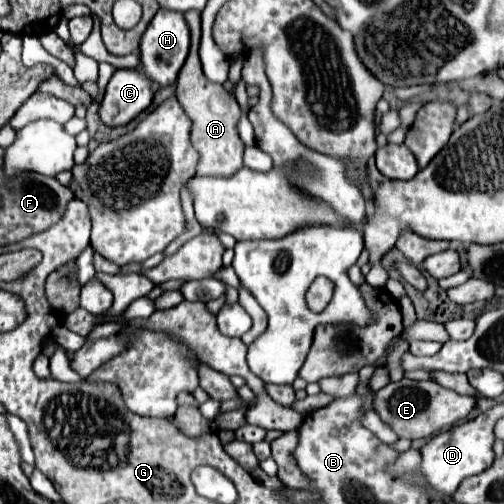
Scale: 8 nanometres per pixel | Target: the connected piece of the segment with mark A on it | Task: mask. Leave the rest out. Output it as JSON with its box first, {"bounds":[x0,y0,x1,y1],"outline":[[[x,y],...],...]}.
{"bounds":[175,10,245,176],"outline":[[[197,10],[185,12],[185,22],[191,30],[191,48],[189,48],[189,56],[179,72],[175,96],[177,96],[179,104],[183,106],[185,114],[193,122],[191,144],[201,156],[199,166],[197,166],[197,174],[201,174],[201,176],[233,176],[237,170],[243,168],[245,144],[237,132],[241,108],[231,92],[227,92],[221,84],[207,80],[203,70],[201,70],[201,60],[199,60],[199,52],[197,52],[199,50],[199,34],[201,34],[199,12]]]}

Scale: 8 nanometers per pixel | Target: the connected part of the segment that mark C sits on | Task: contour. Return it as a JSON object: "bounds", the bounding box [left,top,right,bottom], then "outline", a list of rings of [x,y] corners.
{"bounds":[99,70,153,128],"outline":[[[117,70],[99,104],[99,118],[109,128],[125,126],[139,116],[151,100],[153,88],[141,70]]]}

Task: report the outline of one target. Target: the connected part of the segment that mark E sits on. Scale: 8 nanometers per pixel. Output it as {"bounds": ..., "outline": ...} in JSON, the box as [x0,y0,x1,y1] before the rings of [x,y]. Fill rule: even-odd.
{"bounds":[375,378,475,438],"outline":[[[403,378],[399,382],[391,382],[385,388],[381,388],[375,396],[375,412],[381,416],[383,422],[387,422],[399,438],[427,438],[441,430],[447,430],[449,426],[463,420],[475,406],[473,396],[461,396],[455,390],[443,388],[441,384],[433,380],[409,380]]]}

